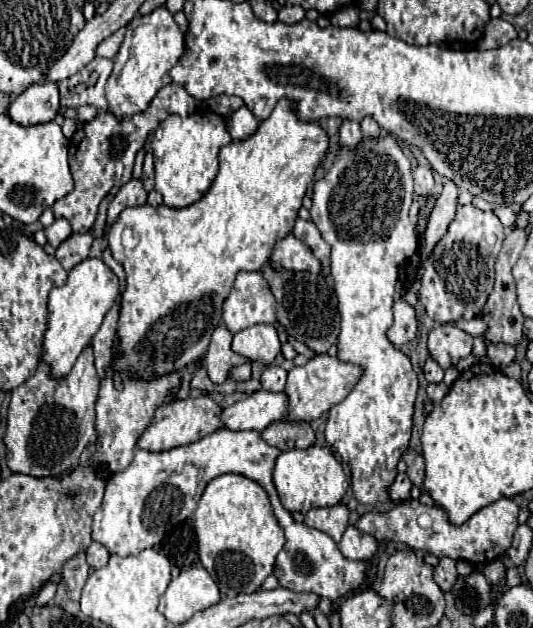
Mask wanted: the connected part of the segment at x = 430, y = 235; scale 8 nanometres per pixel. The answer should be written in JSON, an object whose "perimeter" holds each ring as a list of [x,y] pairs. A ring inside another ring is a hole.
{"perimeter":[[[446,180],[442,194],[438,196],[436,206],[428,218],[428,226],[424,232],[424,248],[420,248],[422,260],[428,258],[428,254],[432,254],[432,250],[436,248],[436,242],[440,242],[440,238],[446,234],[446,230],[454,218],[456,206],[458,206],[458,188],[454,182]]]}

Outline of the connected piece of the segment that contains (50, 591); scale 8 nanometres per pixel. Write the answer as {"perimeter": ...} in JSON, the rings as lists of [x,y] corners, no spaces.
{"perimeter":[[[48,581],[39,591],[38,595],[36,596],[36,605],[39,607],[43,607],[49,603],[51,599],[56,594],[57,584]]]}

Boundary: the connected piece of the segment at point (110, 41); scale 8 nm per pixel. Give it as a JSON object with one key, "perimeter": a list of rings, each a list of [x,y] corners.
{"perimeter":[[[120,28],[112,36],[108,36],[104,42],[100,42],[100,46],[96,48],[96,54],[98,56],[106,56],[106,58],[114,58],[118,48],[120,48],[120,44],[122,44],[122,38],[124,38],[124,28]]]}

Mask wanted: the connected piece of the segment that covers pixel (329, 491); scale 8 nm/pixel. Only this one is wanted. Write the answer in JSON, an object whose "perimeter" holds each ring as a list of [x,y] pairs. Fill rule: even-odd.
{"perimeter":[[[316,444],[304,450],[282,452],[276,458],[274,484],[284,508],[290,512],[302,512],[302,514],[306,514],[312,508],[340,504],[348,488],[346,476],[342,472],[340,462],[334,458],[334,452],[328,446],[316,446]]]}

